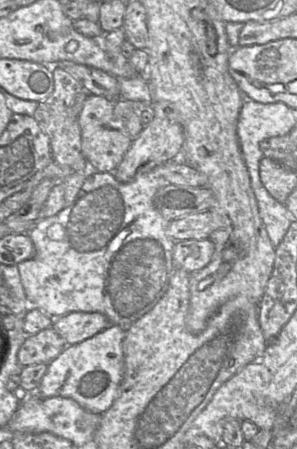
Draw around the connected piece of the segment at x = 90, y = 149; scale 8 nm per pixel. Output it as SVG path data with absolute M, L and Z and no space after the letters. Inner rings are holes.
M89 95L78 116L81 129L82 152L90 170L113 172L129 149L132 138L123 122L114 114L114 101L103 96Z

